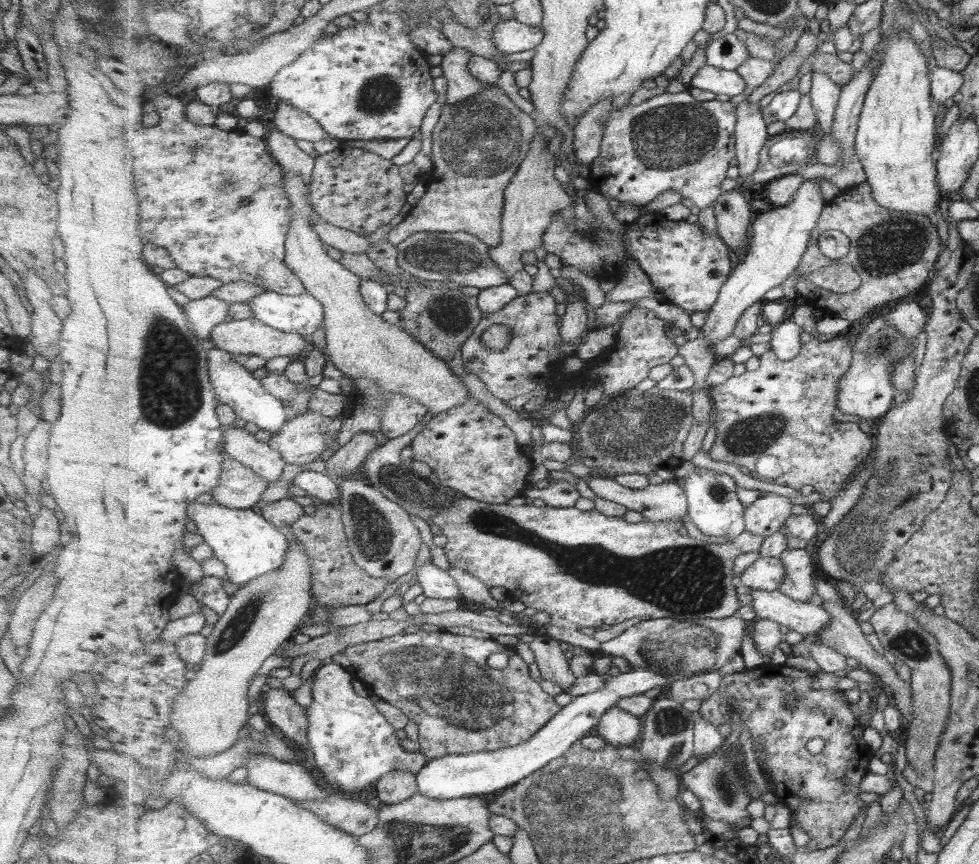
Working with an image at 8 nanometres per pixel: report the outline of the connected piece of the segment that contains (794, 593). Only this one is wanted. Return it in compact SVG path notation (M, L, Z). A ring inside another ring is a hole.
M797 548L787 550L781 555L787 567L787 574L780 589L793 600L810 602L816 595L815 558L805 550Z

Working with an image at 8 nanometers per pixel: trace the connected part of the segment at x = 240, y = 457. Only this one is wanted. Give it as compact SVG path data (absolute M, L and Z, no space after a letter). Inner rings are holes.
M229 427L224 432L223 449L230 458L252 468L261 478L274 483L283 474L288 461L268 442L257 440L246 428Z

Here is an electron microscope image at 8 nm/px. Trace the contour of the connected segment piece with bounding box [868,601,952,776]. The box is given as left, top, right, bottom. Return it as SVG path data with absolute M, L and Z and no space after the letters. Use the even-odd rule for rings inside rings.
M894 601L876 609L868 623L880 645L903 660L911 670L910 687L915 710L909 722L905 753L909 766L915 768L919 775L928 776L934 770L936 749L944 733L945 721L950 716L952 670L939 652L937 639L917 622L915 615L899 610Z

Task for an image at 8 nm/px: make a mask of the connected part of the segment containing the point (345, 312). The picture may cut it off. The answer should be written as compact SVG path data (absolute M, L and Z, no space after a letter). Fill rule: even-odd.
M284 171L284 189L291 201L291 220L288 232L285 262L293 269L297 278L303 282L308 292L317 297L325 307L324 329L326 330L326 354L334 366L353 379L373 379L379 388L387 392L403 393L420 400L434 415L448 411L450 408L466 403L471 397L465 384L449 368L445 360L441 360L432 349L427 348L413 334L408 333L400 323L389 324L381 315L365 302L361 294L363 279L351 272L340 260L333 258L324 240L316 231L312 220L315 213L310 201L310 189L301 175L293 171Z

